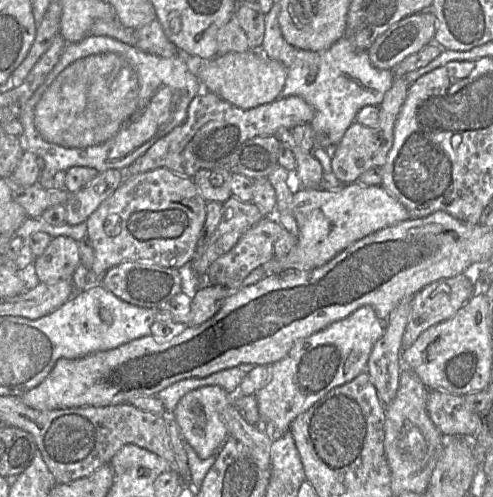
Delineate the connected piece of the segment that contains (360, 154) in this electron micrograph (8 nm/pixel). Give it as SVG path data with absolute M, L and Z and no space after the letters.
M393 76L391 88L384 94L384 98L379 107L378 123L374 127L366 127L357 122L353 122L345 132L340 143L331 148L332 172L344 184L356 183L359 177L371 168L382 167L387 159L388 153L393 144L394 125L401 107L406 99L408 88L403 76Z

